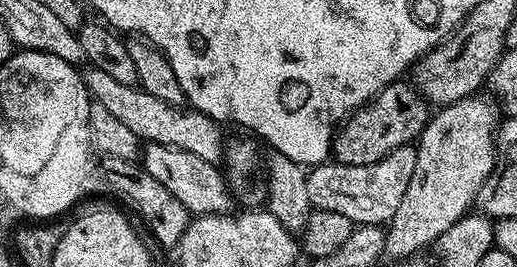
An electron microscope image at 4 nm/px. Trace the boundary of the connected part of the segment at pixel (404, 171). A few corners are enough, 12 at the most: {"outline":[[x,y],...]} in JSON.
{"outline":[[416,149],[307,173],[313,210],[381,226],[411,184]]}

